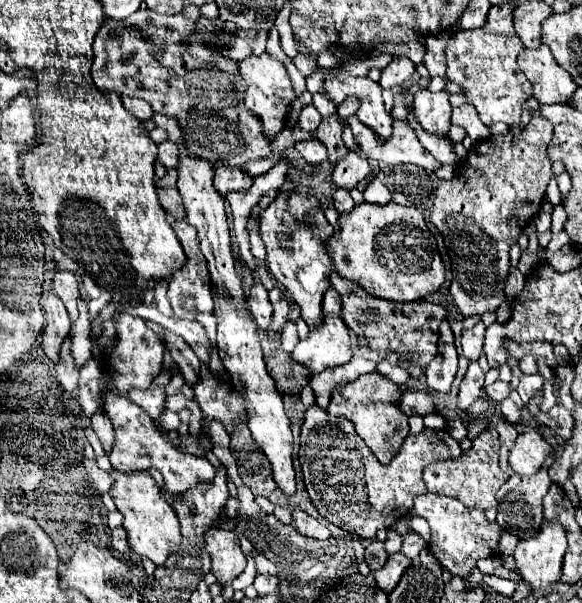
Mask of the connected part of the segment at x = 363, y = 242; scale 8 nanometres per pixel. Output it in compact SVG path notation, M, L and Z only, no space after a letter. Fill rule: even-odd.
M363 202L355 206L349 214L341 214L339 226L341 230L337 230L333 238L327 242L333 266L343 278L353 278L353 282L363 286L369 294L375 294L377 298L391 302L415 302L425 298L427 294L437 292L445 282L445 266L435 236L431 234L423 212L419 212L417 208L401 206L397 202L389 202L387 206Z

